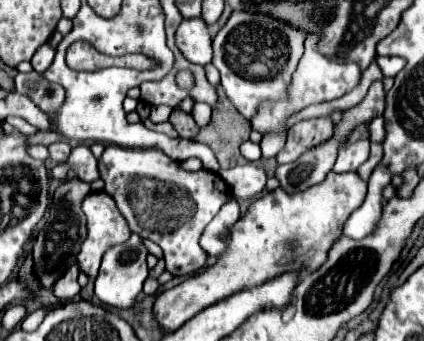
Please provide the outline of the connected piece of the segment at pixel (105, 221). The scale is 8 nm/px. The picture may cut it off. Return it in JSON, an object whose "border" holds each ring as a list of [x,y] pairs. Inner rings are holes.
{"border":[[[90,192],[82,202],[82,210],[88,218],[88,238],[76,260],[82,272],[94,280],[98,276],[102,254],[110,246],[126,242],[130,238],[130,228],[106,192]]]}

